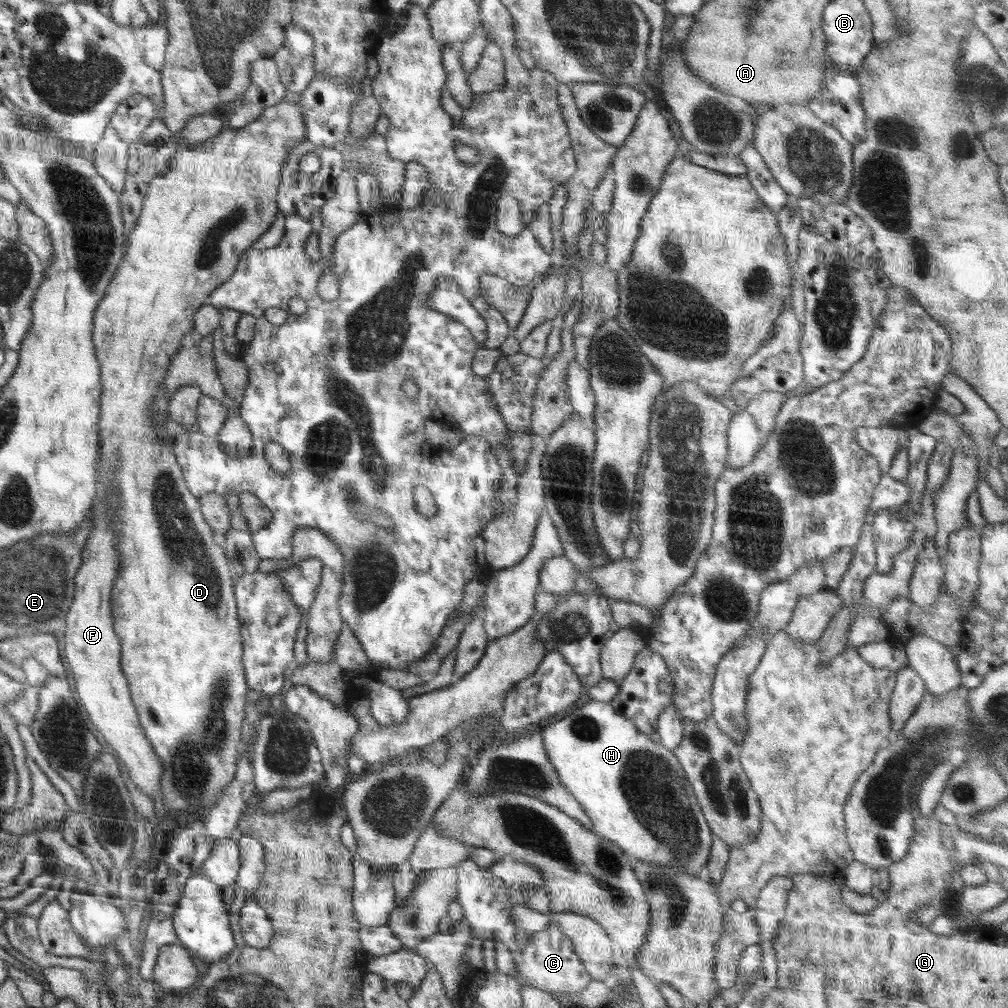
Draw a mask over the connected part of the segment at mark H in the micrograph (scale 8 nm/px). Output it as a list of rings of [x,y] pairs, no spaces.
[[[591,700],[584,704],[582,708],[571,712],[566,717],[555,723],[550,723],[543,731],[544,748],[547,752],[547,757],[552,763],[556,771],[558,780],[568,789],[568,792],[580,803],[586,814],[592,821],[594,831],[615,843],[619,849],[622,849],[625,854],[632,856],[638,860],[643,860],[646,863],[654,863],[663,867],[674,867],[681,871],[690,873],[692,876],[701,876],[705,871],[705,864],[710,858],[709,854],[713,843],[713,832],[701,811],[699,802],[695,797],[692,785],[685,777],[685,772],[682,770],[681,764],[677,756],[672,751],[667,751],[661,743],[656,743],[650,739],[650,736],[640,732],[636,725],[626,715],[616,711],[609,702],[599,702]]]

